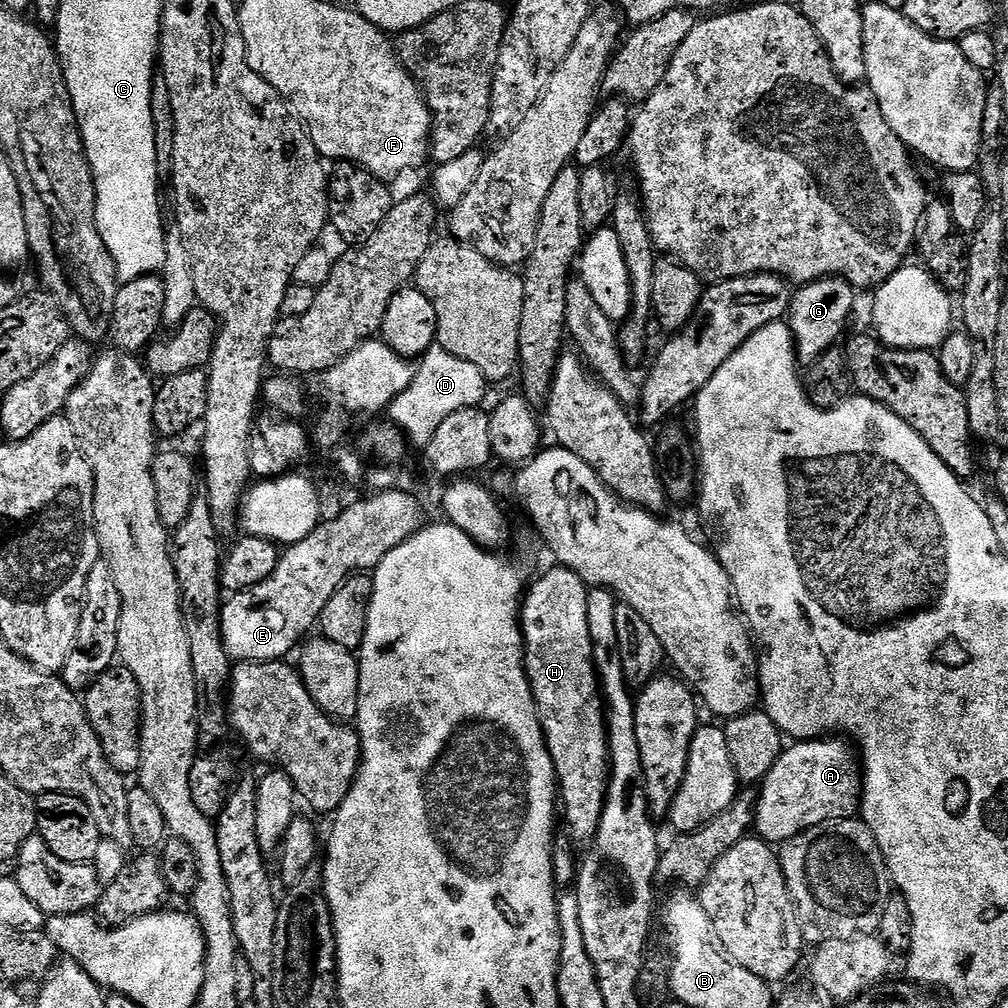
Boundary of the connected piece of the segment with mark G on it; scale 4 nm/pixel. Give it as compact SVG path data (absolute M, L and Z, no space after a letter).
M823 276L809 284L799 285L792 293L788 307L786 323L792 332L792 341L796 344L796 358L801 365L807 366L826 350L837 347L840 335L852 316L852 307L856 304L857 289L844 276Z

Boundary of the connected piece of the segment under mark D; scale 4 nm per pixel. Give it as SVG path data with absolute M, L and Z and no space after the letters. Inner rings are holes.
M433 346L419 357L414 382L393 398L386 412L391 423L404 433L409 445L417 444L420 450L427 448L430 438L434 438L434 430L454 414L454 410L481 407L485 402L484 391L489 381L482 370L474 366L474 362L466 362L466 358L458 358L450 354L450 350Z

